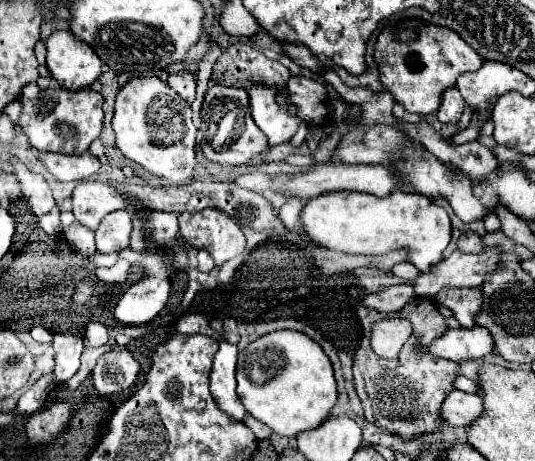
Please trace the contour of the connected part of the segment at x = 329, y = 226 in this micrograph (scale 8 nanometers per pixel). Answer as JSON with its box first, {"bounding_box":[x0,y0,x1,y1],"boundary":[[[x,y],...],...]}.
{"bounding_box":[300,188,450,272],"boundary":[[[396,188],[386,198],[378,198],[378,196],[364,194],[364,192],[328,192],[318,198],[308,200],[306,208],[302,210],[300,222],[304,224],[304,230],[312,242],[316,242],[322,248],[342,252],[342,254],[378,256],[378,254],[386,254],[390,250],[406,248],[408,262],[412,262],[422,272],[428,272],[436,262],[442,260],[442,252],[450,242],[450,218],[446,214],[446,210],[442,206],[434,204],[434,200],[428,200],[426,196],[420,196],[420,194],[406,192],[402,188]]]}

